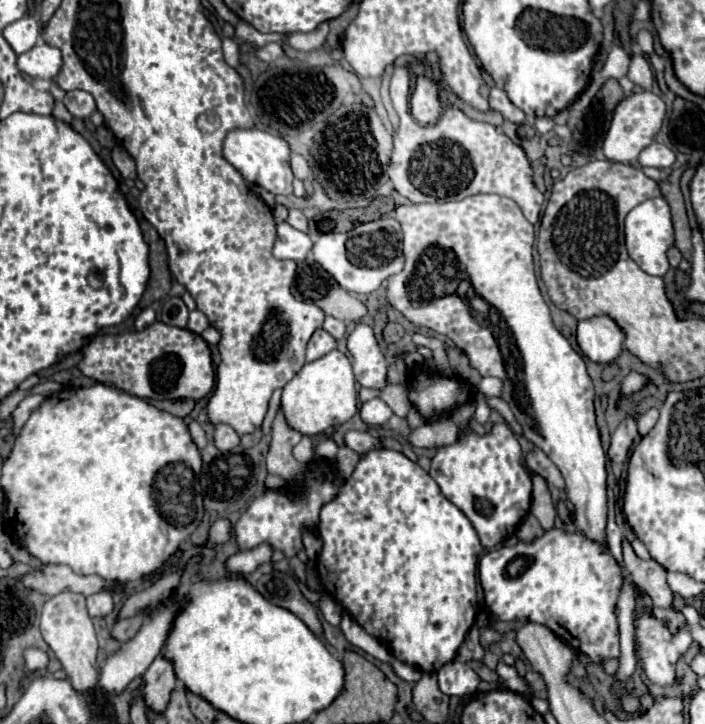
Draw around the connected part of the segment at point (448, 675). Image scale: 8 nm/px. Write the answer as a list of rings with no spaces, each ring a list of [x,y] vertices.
[[[452,660],[438,670],[438,684],[448,696],[470,696],[476,692],[480,678],[468,664]]]

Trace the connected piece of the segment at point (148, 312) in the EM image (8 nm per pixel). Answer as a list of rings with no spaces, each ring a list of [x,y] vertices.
[[[152,308],[142,310],[142,312],[140,312],[140,316],[136,318],[134,326],[132,326],[132,332],[140,332],[140,330],[144,330],[144,328],[146,328],[146,326],[150,326],[154,320],[156,320],[156,312],[154,312]]]

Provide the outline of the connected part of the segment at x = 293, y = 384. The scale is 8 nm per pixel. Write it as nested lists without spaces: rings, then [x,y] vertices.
[[[332,350],[326,356],[304,364],[302,370],[284,386],[282,408],[288,424],[306,436],[314,436],[326,428],[348,422],[358,412],[356,380],[348,356],[340,350]]]

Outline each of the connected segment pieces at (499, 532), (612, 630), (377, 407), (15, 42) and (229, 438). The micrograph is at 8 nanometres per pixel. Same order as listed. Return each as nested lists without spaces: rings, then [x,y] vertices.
[[[494,424],[486,436],[466,432],[456,444],[440,448],[432,458],[430,476],[442,494],[466,514],[484,548],[498,546],[506,534],[516,530],[530,508],[532,480],[524,466],[520,444],[506,424]]]
[[[560,528],[544,532],[532,542],[516,542],[486,552],[478,564],[486,606],[494,618],[504,622],[536,622],[548,626],[564,644],[590,656],[596,664],[604,658],[618,658],[616,600],[622,574],[608,550],[582,534],[568,534]]]
[[[380,398],[368,400],[360,408],[360,416],[370,426],[382,426],[392,416],[392,410],[386,406],[386,402]]]
[[[24,16],[4,28],[4,38],[16,54],[24,54],[32,46],[36,46],[38,36],[40,36],[40,24],[32,16]]]
[[[214,424],[214,444],[218,450],[228,452],[240,444],[240,436],[228,424]]]

